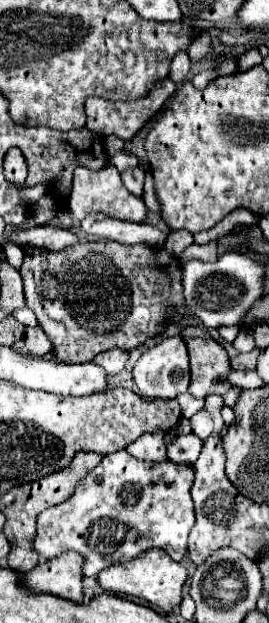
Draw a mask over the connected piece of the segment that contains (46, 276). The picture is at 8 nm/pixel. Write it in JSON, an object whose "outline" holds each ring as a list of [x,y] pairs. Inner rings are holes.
{"outline":[[[76,243],[72,247],[66,247],[62,251],[44,251],[44,249],[34,249],[32,255],[24,257],[24,263],[20,267],[20,275],[24,279],[24,295],[26,295],[26,307],[30,307],[36,313],[36,319],[40,327],[44,329],[46,337],[52,343],[52,355],[62,361],[62,363],[82,363],[82,361],[92,361],[98,353],[108,351],[108,349],[126,349],[132,351],[140,343],[144,343],[148,337],[154,337],[162,333],[162,327],[174,317],[174,315],[186,315],[192,317],[192,313],[186,309],[186,303],[182,301],[182,277],[180,277],[180,261],[166,253],[164,249],[150,249],[146,245],[120,245],[120,243]]]}

